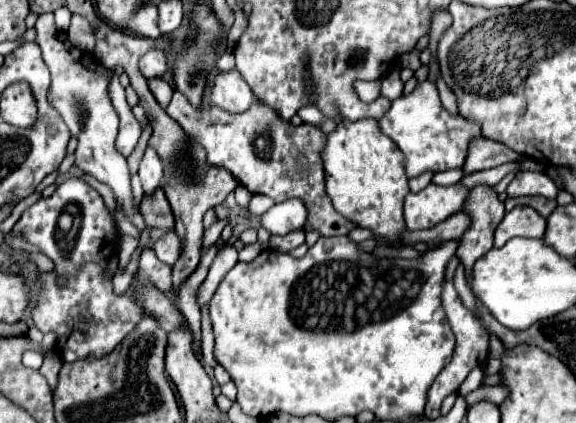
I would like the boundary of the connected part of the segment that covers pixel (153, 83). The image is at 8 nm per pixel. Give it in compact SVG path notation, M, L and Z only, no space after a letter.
M150 79L150 81L148 81L148 85L150 85L152 95L154 95L154 97L156 97L156 101L160 103L160 107L162 107L162 109L166 109L166 107L168 107L168 103L170 103L170 99L172 99L174 89L172 89L166 81L162 81L162 79Z

